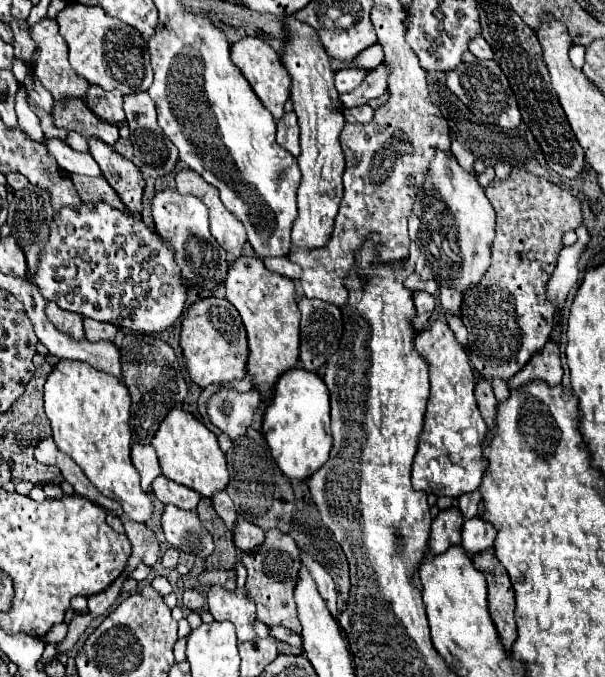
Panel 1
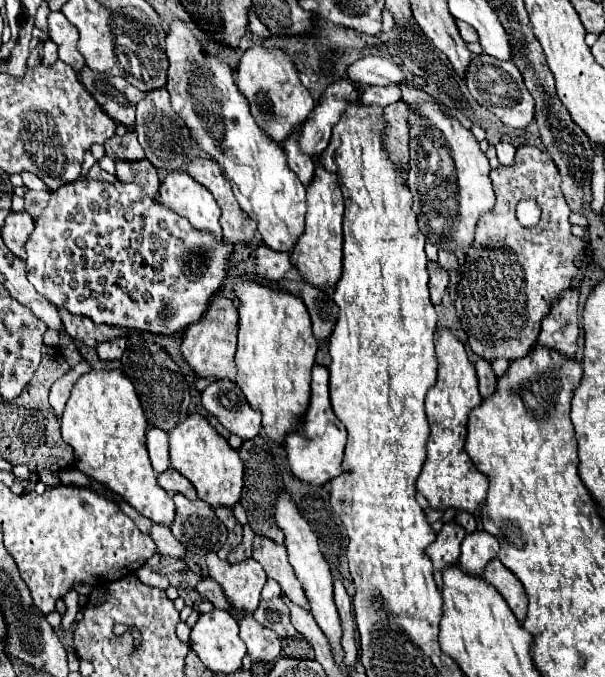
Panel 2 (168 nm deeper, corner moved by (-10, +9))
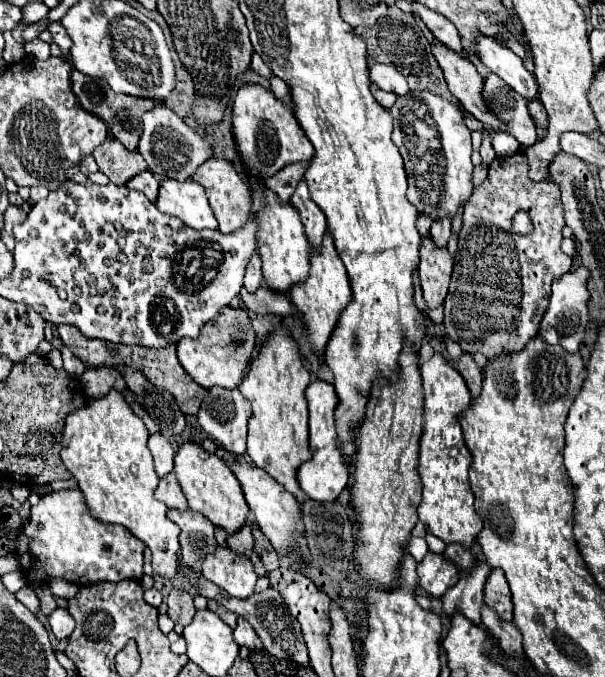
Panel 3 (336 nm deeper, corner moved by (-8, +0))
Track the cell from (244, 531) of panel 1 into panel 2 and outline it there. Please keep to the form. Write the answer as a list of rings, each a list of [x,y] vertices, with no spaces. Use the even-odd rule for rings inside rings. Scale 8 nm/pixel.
[[[256,533],[254,535],[254,553],[252,553],[252,557],[264,567],[268,577],[278,581],[282,591],[288,593],[288,597],[294,603],[302,605],[304,609],[310,609],[308,601],[304,597],[304,591],[302,591],[302,585],[298,583],[298,579],[292,571],[292,565],[288,561],[288,553],[286,553],[282,543],[268,541],[268,537],[260,537],[260,533]]]

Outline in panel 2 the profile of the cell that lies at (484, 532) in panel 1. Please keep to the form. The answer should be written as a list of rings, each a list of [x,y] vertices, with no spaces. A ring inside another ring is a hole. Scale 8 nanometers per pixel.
[[[484,529],[468,533],[462,543],[462,569],[472,571],[472,575],[482,575],[484,565],[498,555],[498,547],[500,541],[496,541],[490,533],[484,533]]]

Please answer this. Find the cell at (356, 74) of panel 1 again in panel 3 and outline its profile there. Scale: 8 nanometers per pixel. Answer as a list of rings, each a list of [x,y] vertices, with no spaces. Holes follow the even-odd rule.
[[[372,64],[370,66],[370,80],[386,90],[386,92],[392,92],[396,96],[404,96],[408,92],[408,84],[406,84],[406,78],[390,64]]]

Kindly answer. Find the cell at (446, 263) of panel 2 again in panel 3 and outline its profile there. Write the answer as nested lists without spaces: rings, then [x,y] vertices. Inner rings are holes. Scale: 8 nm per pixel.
[[[444,216],[440,220],[436,220],[430,228],[430,234],[432,234],[432,240],[438,244],[438,246],[446,246],[448,238],[450,238],[450,218]]]

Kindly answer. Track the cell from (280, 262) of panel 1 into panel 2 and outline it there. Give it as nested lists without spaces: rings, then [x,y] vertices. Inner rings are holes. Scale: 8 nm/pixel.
[[[260,245],[256,251],[256,265],[258,265],[258,277],[270,279],[270,281],[280,281],[286,277],[288,271],[292,271],[292,259],[290,253],[276,253],[268,249],[266,245]]]

